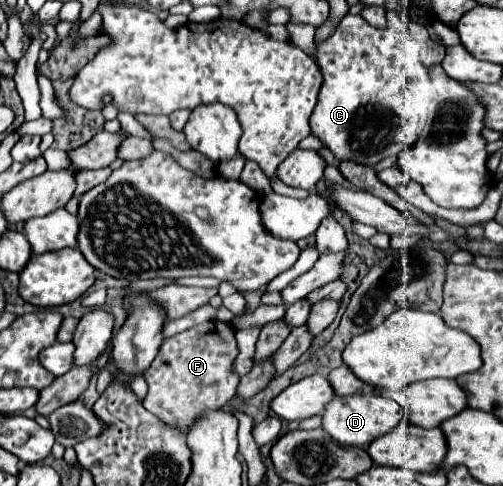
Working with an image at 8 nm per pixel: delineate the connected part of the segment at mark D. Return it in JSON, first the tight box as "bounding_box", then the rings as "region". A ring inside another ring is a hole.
{"bounding_box":[322,395,406,447],"region":[[[348,395],[348,397],[334,397],[324,409],[322,429],[340,445],[352,447],[366,447],[374,439],[386,435],[400,423],[406,411],[394,401],[382,395]]]}

